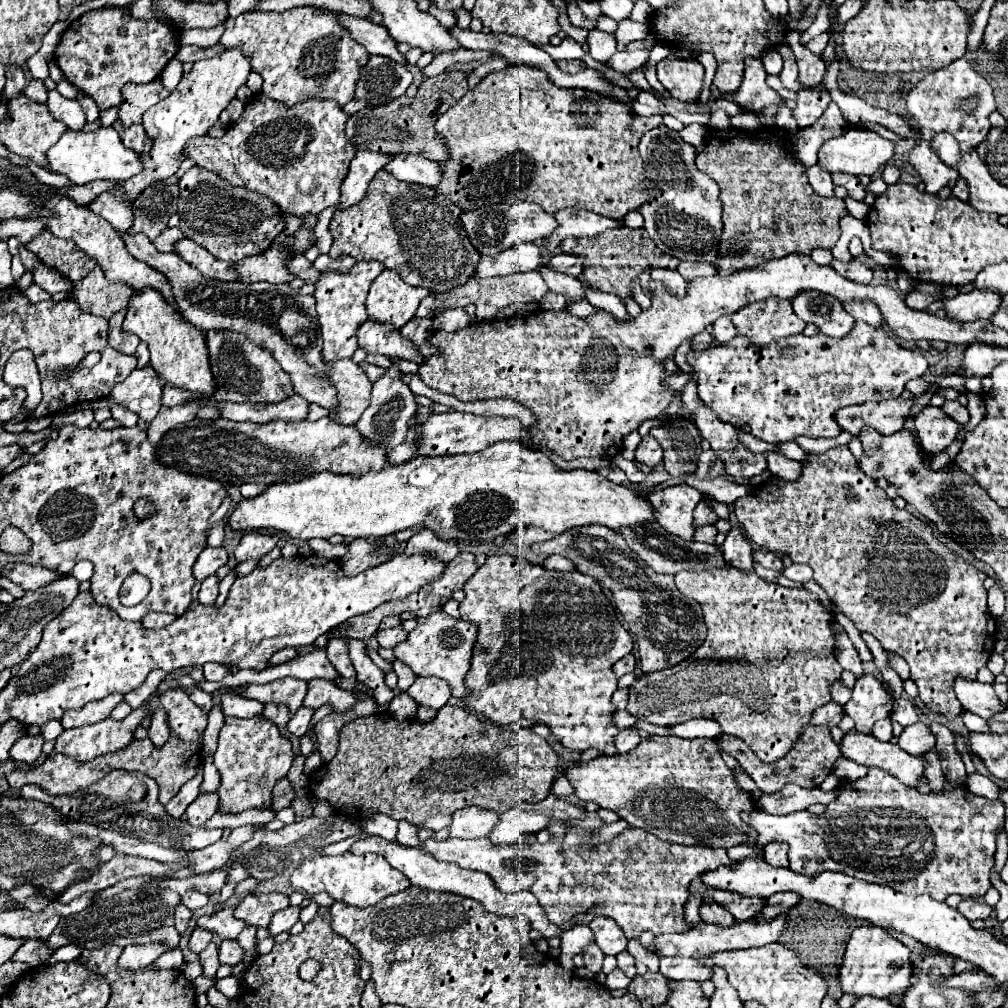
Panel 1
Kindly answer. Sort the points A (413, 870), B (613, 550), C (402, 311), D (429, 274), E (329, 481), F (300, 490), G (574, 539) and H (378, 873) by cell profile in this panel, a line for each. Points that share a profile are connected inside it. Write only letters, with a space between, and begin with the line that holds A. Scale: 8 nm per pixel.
A
B G
C
D
E F
H

